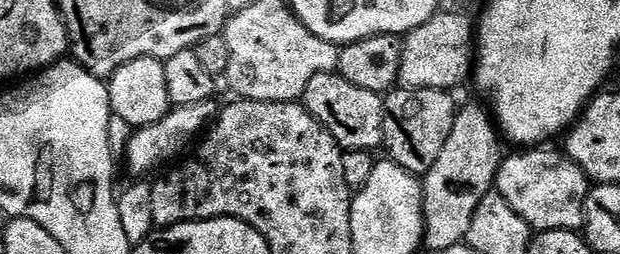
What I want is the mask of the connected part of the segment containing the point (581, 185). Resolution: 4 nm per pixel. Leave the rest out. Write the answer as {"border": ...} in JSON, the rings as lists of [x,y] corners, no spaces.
{"border":[[[528,148],[523,152],[512,152],[503,159],[496,173],[495,193],[501,194],[530,224],[533,231],[575,230],[584,224],[584,201],[590,189],[590,179],[578,164],[563,152],[555,154],[548,148]]]}

